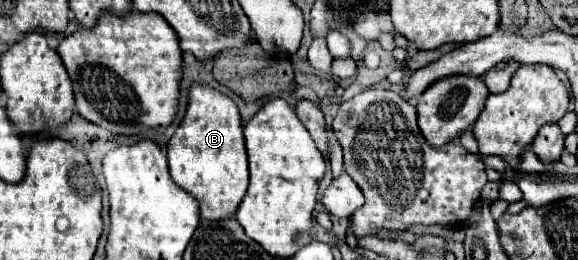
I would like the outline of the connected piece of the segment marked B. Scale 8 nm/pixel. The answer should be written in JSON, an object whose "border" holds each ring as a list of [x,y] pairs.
{"border":[[[202,84],[190,88],[188,110],[168,142],[168,166],[172,180],[200,204],[200,220],[232,218],[248,190],[248,158],[242,120],[236,104]]]}

